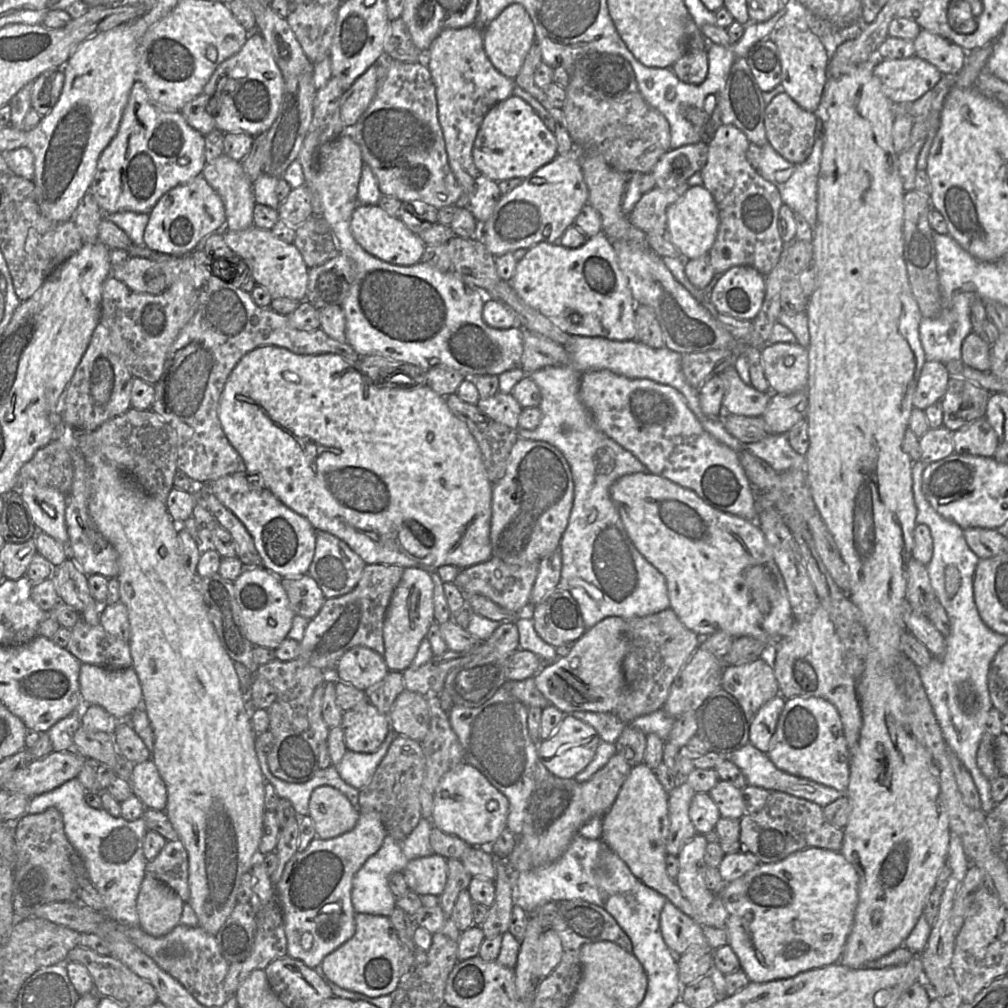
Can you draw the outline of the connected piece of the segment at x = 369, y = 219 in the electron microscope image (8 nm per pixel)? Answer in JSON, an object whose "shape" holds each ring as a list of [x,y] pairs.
{"shape":[[[378,204],[360,205],[351,218],[351,233],[356,242],[372,256],[394,265],[410,266],[420,262],[425,244],[398,216],[388,215]]]}

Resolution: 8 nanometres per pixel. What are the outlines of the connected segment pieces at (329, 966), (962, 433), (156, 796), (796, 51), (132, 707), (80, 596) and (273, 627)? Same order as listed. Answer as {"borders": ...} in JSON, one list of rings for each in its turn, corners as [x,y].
{"borders":[[[[356,913],[354,935],[327,955],[320,966],[331,982],[345,990],[371,998],[393,995],[402,977],[402,947],[389,917]]],[[[984,417],[953,432],[956,454],[993,457],[998,445],[997,434]]],[[[149,759],[133,764],[130,784],[135,794],[147,809],[164,810],[167,804],[167,789],[160,773]]],[[[795,26],[773,29],[768,38],[777,45],[780,55],[782,79],[780,85],[802,109],[819,112],[821,99],[827,82],[828,53],[820,39],[810,30],[801,31]]],[[[82,663],[79,671],[79,691],[83,704],[103,707],[118,721],[128,721],[131,714],[142,705],[142,688],[138,676],[132,667],[112,670]]],[[[72,558],[55,566],[51,575],[60,600],[82,613],[95,600],[90,593],[88,575],[86,575]]],[[[245,567],[234,583],[235,598],[248,639],[254,646],[277,649],[287,638],[296,615],[281,579],[261,567]]]]}

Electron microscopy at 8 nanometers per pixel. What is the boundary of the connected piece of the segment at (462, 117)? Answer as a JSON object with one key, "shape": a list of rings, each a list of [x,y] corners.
{"shape":[[[476,26],[444,29],[426,52],[426,65],[435,85],[438,119],[444,135],[448,163],[463,190],[463,202],[472,192],[475,179],[480,175],[472,158],[472,149],[480,125],[487,112],[497,103],[510,97],[516,86],[514,79],[501,74],[489,60],[484,49],[483,30]]]}

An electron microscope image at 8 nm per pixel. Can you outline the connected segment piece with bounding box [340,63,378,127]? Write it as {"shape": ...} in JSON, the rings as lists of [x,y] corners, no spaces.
{"shape":[[[377,64],[359,76],[341,99],[340,115],[345,127],[354,125],[367,109],[377,91]]]}

